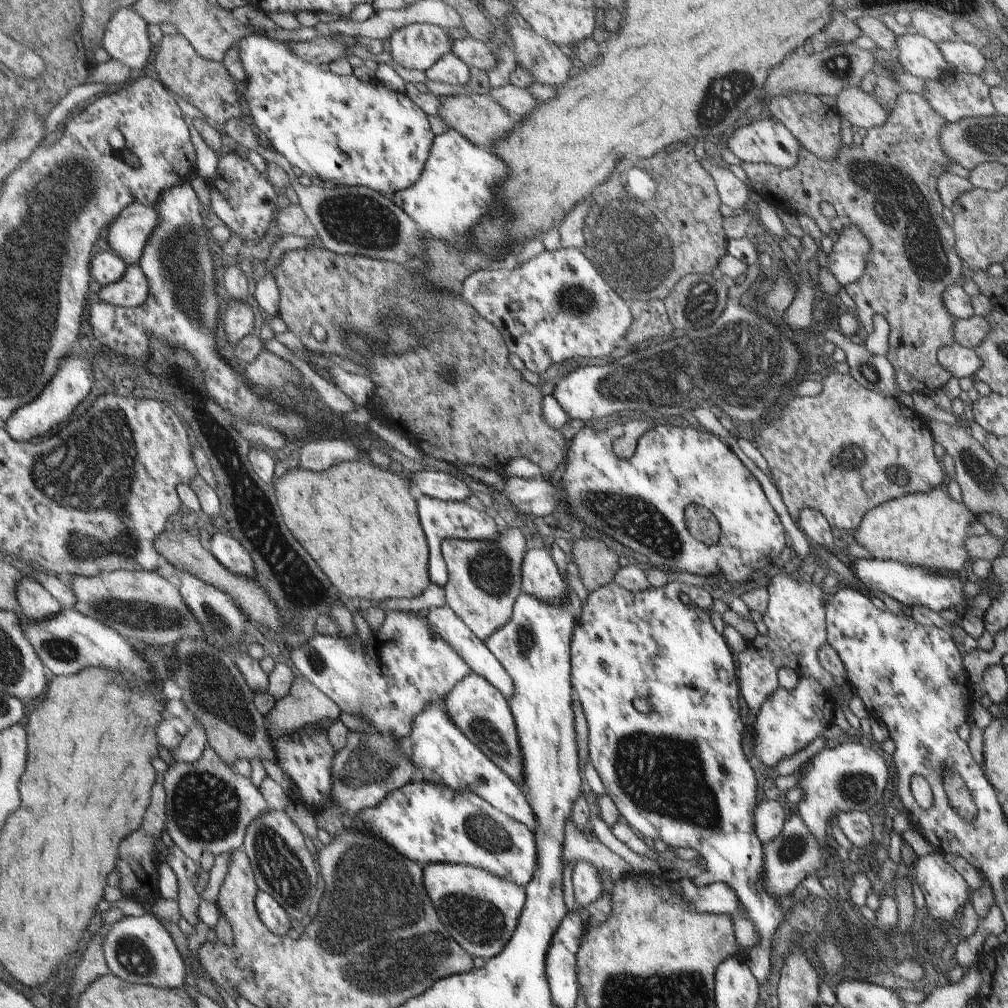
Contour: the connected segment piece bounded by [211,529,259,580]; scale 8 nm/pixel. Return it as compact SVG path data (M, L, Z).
M213 529L211 551L236 576L248 576L248 578L259 580L258 568L256 568L256 562L254 562L250 550L246 550L242 546L242 542L238 542L234 536L220 534L218 530Z

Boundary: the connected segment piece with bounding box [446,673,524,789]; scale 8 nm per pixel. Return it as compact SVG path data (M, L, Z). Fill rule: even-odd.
M476 673L468 674L460 681L450 693L446 695L448 706L452 706L452 718L468 730L468 738L477 738L477 746L484 746L488 750L488 758L508 774L523 789L524 766L522 766L522 754L518 746L518 732L516 723L510 710L507 698L502 696L486 678Z

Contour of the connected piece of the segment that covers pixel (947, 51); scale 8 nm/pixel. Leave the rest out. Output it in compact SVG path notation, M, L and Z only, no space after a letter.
M962 38L938 42L937 45L952 72L980 75L986 66L988 57Z

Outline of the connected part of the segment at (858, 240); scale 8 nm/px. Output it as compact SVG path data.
M848 226L840 232L832 251L826 255L828 264L822 267L828 268L830 274L845 287L866 273L870 248L872 244L860 228Z

